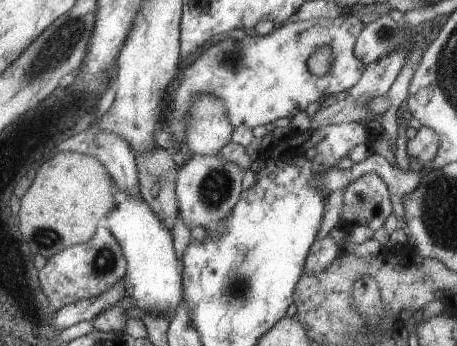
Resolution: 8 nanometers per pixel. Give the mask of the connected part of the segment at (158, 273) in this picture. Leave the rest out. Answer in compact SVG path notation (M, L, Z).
M113 180L112 183L114 203L104 224L123 249L127 261L127 270L123 278L127 292L137 307L147 310L155 308L160 313L169 312L172 318L184 294L182 273L177 270L177 254L173 248L172 232L162 225L159 217L155 216L141 196L135 197L123 192Z

